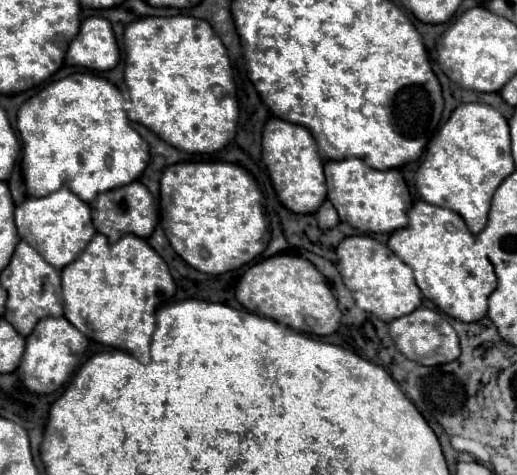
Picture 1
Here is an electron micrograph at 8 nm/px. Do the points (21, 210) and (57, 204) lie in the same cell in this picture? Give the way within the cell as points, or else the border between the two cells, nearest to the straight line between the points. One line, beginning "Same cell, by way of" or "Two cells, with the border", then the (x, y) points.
Same cell, by way of (38, 205)

